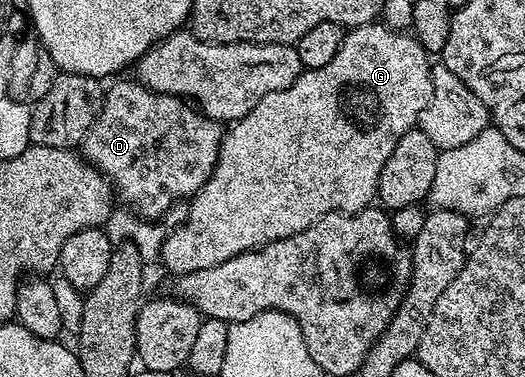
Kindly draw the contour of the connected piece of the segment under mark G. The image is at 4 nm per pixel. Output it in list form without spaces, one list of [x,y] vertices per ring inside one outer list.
[[[370,23],[358,25],[350,28],[346,32],[343,43],[336,53],[335,59],[331,63],[325,64],[318,69],[306,69],[297,78],[291,87],[283,91],[271,91],[271,95],[263,95],[255,107],[243,119],[232,122],[228,126],[227,132],[221,138],[221,150],[217,156],[217,165],[213,169],[213,174],[203,183],[203,187],[188,202],[190,214],[180,226],[173,229],[162,240],[159,250],[159,261],[162,261],[173,275],[182,273],[194,273],[203,267],[215,267],[219,263],[227,263],[227,259],[235,259],[235,255],[243,255],[252,249],[259,249],[262,245],[287,239],[323,219],[323,215],[328,213],[358,213],[360,209],[370,208],[371,202],[377,197],[377,184],[379,175],[383,171],[383,163],[391,159],[391,151],[395,151],[395,143],[407,135],[417,125],[419,115],[427,107],[431,99],[431,57],[417,38],[408,32],[389,29],[382,23]]]

